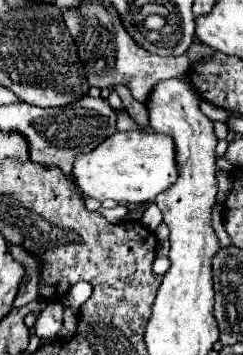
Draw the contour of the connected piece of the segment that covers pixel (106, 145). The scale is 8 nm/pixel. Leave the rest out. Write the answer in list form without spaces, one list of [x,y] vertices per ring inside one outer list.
[[[118,131],[100,143],[94,151],[78,155],[78,159],[74,159],[72,177],[80,197],[84,199],[92,197],[100,203],[110,199],[120,205],[134,201],[154,201],[156,195],[168,189],[178,177],[174,163],[174,143],[168,135]]]

